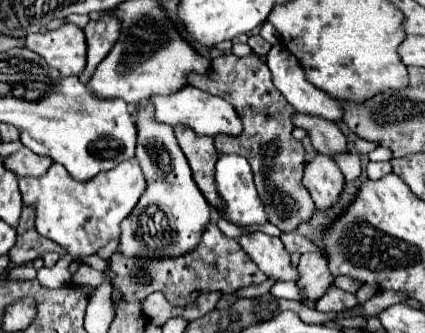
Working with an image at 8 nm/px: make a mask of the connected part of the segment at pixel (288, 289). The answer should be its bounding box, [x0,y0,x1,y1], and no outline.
[273,281,304,301]

